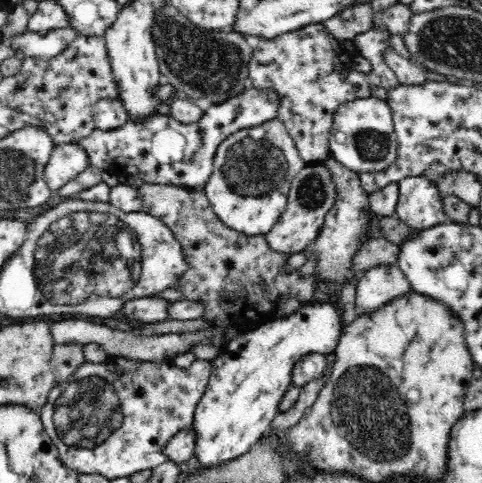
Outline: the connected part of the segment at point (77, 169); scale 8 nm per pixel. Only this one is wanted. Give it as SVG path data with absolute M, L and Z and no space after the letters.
M58 143L45 166L44 180L50 189L58 190L90 165L88 153L79 144Z

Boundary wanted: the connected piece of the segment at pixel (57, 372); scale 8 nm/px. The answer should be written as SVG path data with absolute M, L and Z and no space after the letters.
M81 342L54 345L51 365L56 383L64 382L87 361L84 356L84 345Z

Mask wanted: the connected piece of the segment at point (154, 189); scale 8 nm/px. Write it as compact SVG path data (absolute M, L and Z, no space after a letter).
M144 183L138 192L142 197L142 211L160 218L182 245L189 270L178 276L172 288L182 293L180 300L202 304L200 317L206 321L206 326L200 331L214 329L218 333L216 344L213 340L210 344L192 344L190 352L196 358L207 361L216 358L230 341L225 340L225 336L232 327L236 327L237 334L254 330L276 319L278 305L288 299L312 301L316 276L306 276L300 270L288 271L291 254L272 250L265 235L248 236L228 228L213 211L204 190Z

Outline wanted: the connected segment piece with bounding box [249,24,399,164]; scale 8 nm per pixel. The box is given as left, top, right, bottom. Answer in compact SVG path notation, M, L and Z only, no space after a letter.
M322 24L304 26L276 38L259 38L249 63L250 85L270 88L277 93L280 101L277 118L295 140L305 163L321 163L329 158L328 137L331 136L333 114L342 102L370 97L370 86L386 90L399 84L395 72L383 60L383 53L390 46L386 41L390 36L385 28L384 32L371 29L353 39L357 54L371 63L370 75L354 69L344 71L344 66L340 66L340 56L344 53L341 41L324 32Z

